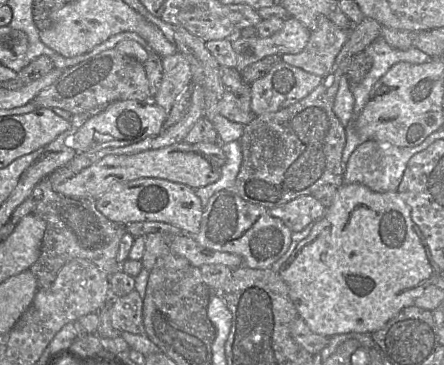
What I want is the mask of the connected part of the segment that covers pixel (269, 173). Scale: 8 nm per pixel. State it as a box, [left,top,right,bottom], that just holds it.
[231,17,381,210]

